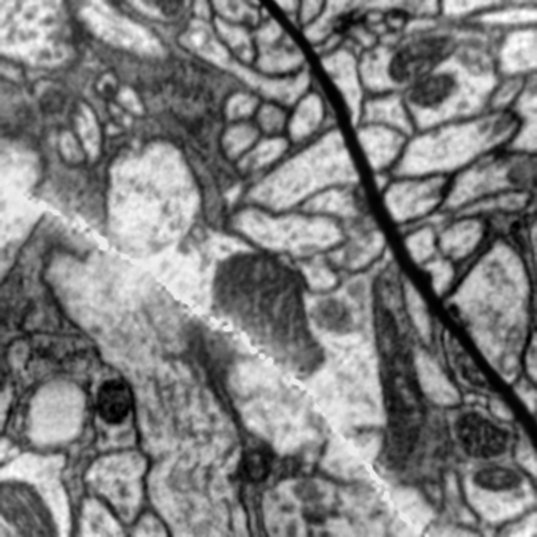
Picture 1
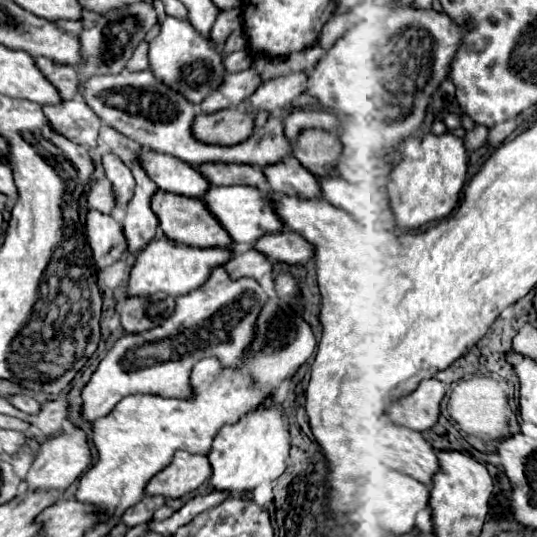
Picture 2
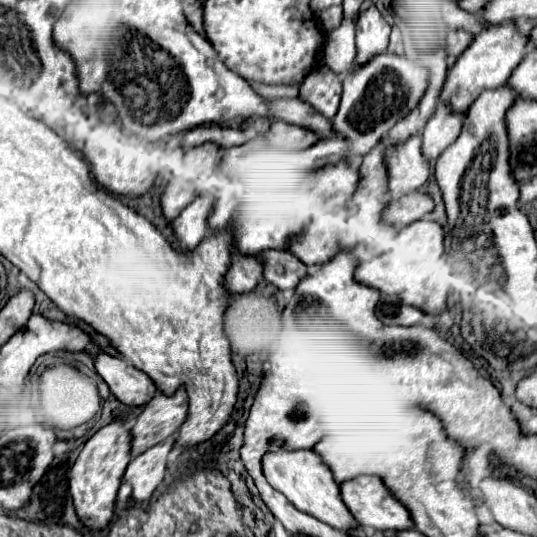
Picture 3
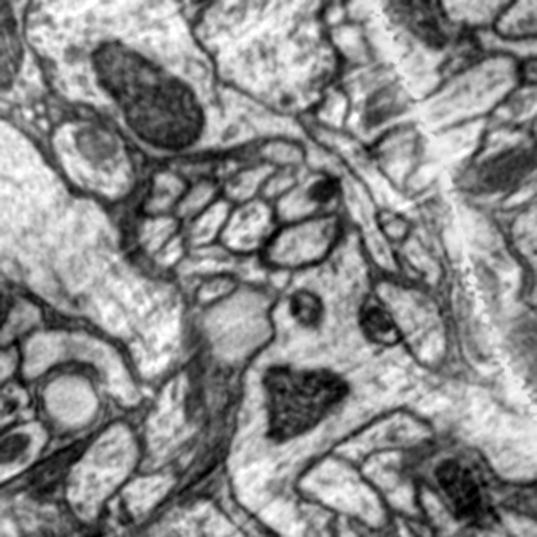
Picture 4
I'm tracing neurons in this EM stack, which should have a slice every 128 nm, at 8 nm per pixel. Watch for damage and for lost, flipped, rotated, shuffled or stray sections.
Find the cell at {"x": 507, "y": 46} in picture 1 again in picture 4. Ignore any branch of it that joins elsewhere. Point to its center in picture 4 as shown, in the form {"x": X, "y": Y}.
{"x": 476, "y": 91}

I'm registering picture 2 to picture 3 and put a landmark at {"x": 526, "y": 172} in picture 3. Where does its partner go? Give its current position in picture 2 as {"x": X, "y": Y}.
{"x": 15, "y": 168}

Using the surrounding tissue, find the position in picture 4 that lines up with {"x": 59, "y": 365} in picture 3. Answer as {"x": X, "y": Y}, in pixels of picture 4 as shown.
{"x": 63, "y": 376}

